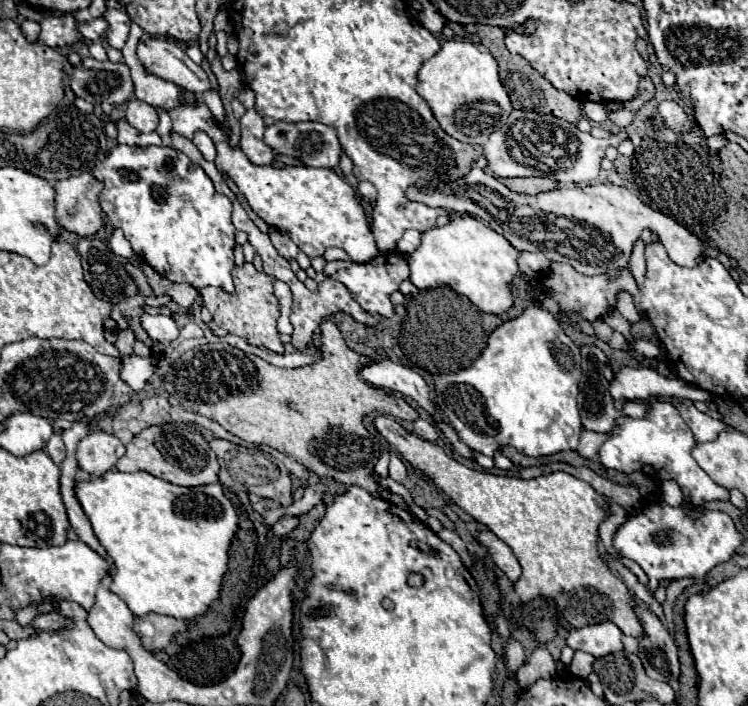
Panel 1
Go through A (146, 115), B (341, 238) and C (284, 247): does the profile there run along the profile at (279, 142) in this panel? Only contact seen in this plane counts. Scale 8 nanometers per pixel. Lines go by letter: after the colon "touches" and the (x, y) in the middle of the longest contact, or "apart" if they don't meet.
A: apart
B: touches (316, 166)
C: apart

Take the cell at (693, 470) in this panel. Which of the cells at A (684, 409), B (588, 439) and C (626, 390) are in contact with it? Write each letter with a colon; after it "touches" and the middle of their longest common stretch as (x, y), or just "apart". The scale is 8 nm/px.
A: touches (685, 423)
B: touches (600, 446)
C: touches (659, 398)

